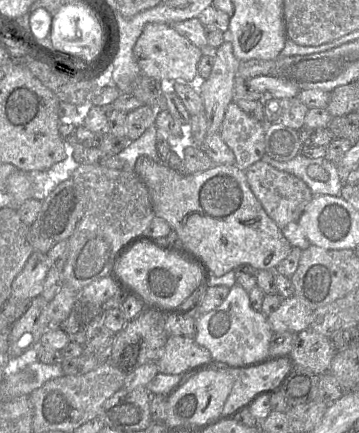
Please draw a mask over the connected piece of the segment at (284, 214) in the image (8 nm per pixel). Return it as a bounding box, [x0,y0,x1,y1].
[245,161,313,229]

